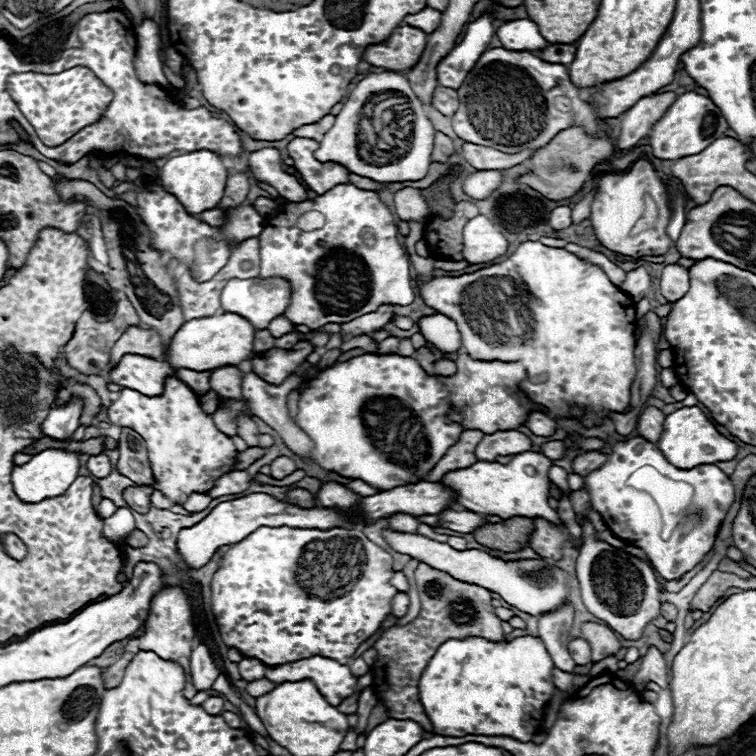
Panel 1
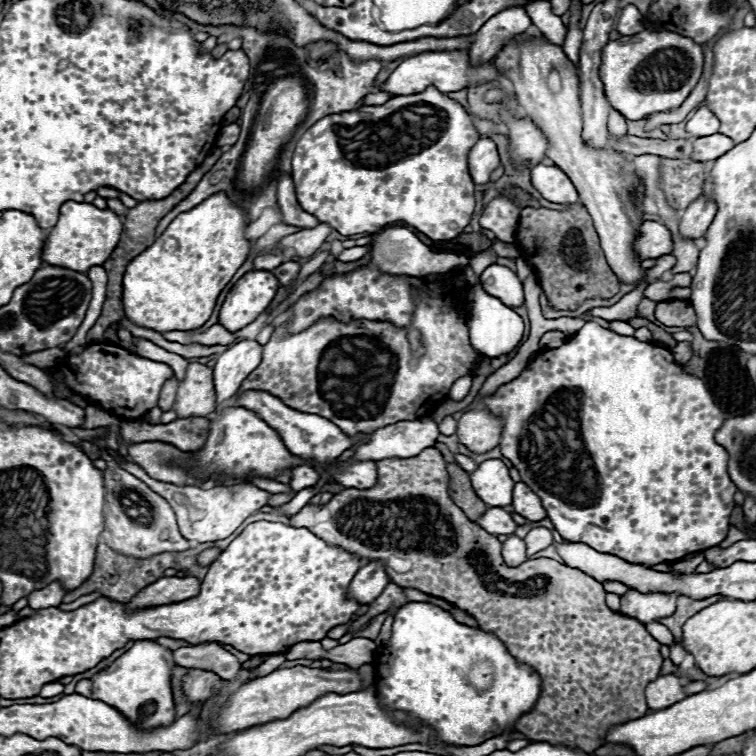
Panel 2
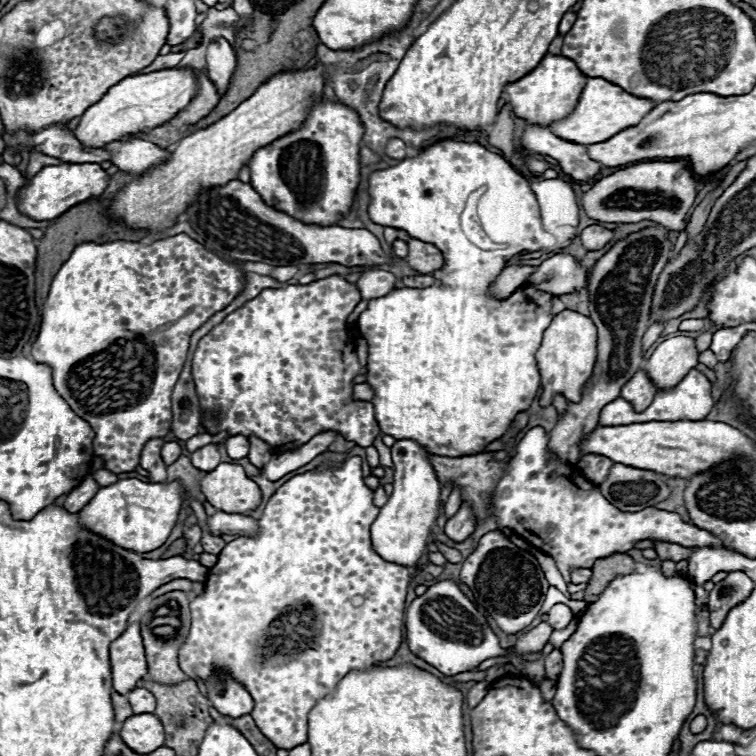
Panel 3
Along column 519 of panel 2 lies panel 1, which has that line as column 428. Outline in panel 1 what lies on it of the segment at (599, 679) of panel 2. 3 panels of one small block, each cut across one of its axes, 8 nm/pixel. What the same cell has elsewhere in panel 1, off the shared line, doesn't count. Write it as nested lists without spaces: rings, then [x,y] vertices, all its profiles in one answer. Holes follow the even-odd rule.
[[[418,564],[418,568],[414,570],[414,582],[422,604],[420,614],[414,622],[406,626],[388,628],[382,638],[374,644],[378,652],[374,668],[384,670],[384,676],[378,676],[374,680],[374,690],[384,698],[384,702],[396,702],[396,718],[412,718],[414,722],[420,722],[426,732],[432,732],[432,724],[424,708],[420,706],[418,680],[436,648],[448,638],[484,636],[492,640],[502,640],[504,632],[500,626],[500,618],[494,614],[494,606],[490,604],[492,596],[486,588],[460,582],[450,574],[444,574],[442,570],[430,568],[428,564]]]

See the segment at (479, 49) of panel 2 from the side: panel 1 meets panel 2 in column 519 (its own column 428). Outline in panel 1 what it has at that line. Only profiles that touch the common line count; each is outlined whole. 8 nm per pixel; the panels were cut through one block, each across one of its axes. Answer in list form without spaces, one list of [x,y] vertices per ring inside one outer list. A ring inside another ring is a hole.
[[[424,8],[424,10],[416,12],[416,14],[408,14],[408,16],[404,18],[404,24],[416,26],[416,28],[424,30],[426,34],[432,34],[432,32],[436,32],[436,30],[440,28],[440,24],[442,24],[442,14],[440,14],[438,10]]]

